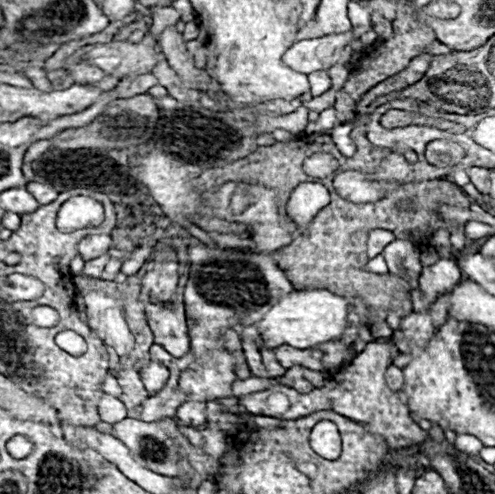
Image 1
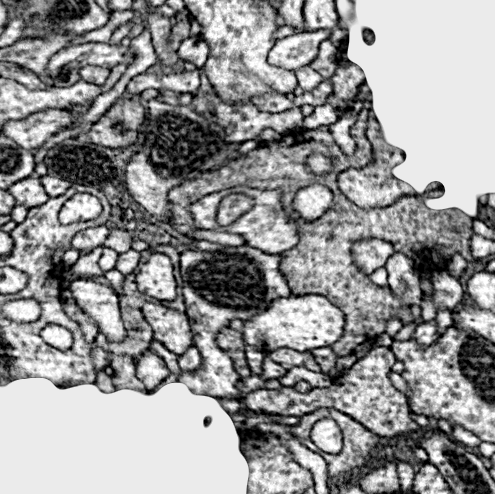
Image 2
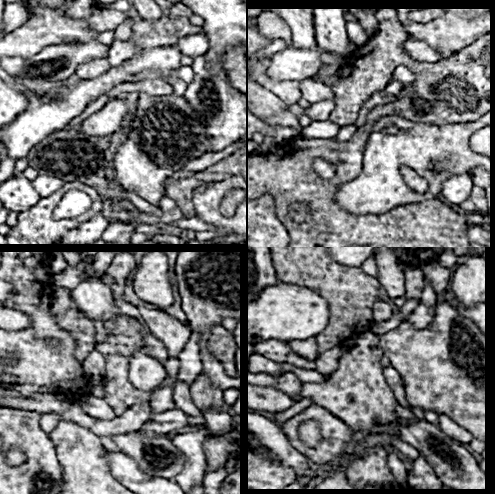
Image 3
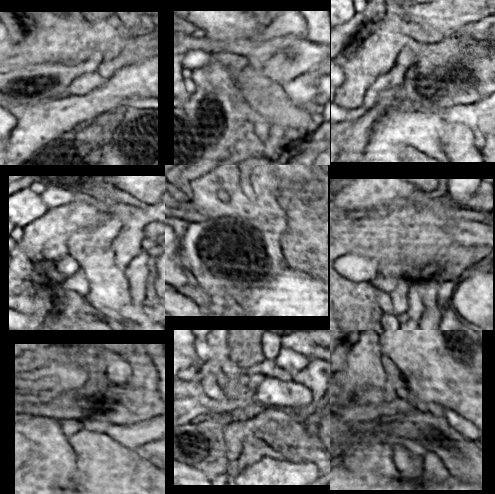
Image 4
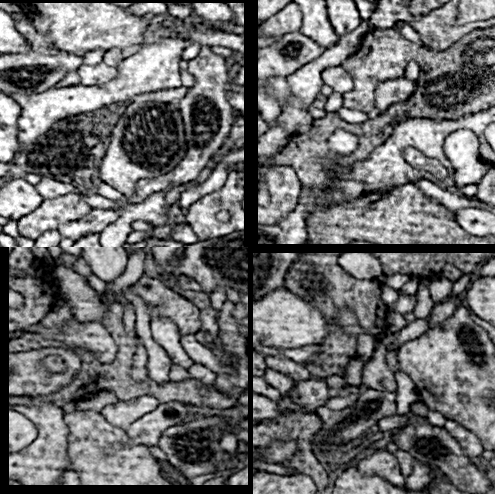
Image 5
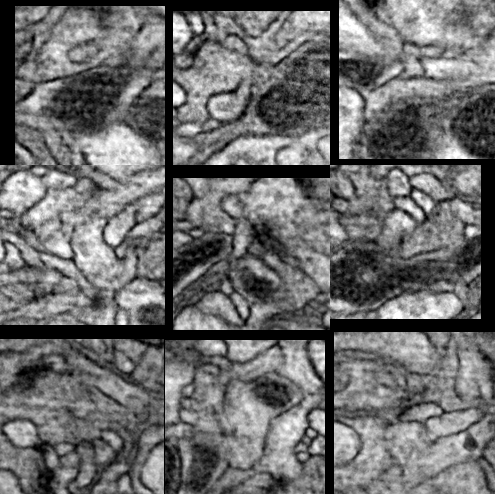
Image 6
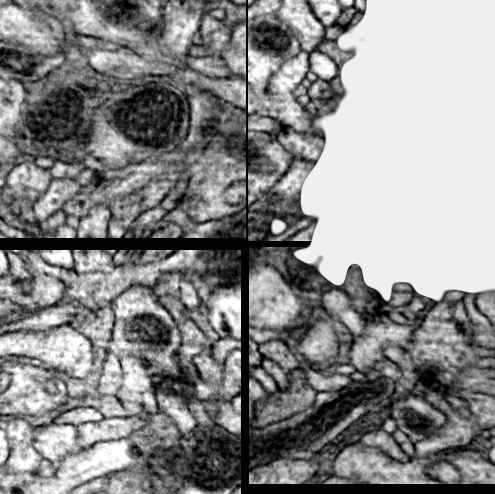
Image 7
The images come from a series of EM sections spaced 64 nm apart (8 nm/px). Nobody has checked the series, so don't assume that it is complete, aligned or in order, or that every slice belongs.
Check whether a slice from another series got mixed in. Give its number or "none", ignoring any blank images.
none

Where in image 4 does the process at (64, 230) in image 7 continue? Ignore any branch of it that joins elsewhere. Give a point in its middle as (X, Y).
(69, 265)

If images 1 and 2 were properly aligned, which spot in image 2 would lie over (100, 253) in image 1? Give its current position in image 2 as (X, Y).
(95, 250)

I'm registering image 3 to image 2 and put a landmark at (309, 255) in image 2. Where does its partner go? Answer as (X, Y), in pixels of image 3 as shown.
(293, 249)

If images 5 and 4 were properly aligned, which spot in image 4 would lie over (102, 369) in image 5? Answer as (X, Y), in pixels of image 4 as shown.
(110, 390)

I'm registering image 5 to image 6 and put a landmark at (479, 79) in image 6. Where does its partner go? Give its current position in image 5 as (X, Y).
(137, 87)

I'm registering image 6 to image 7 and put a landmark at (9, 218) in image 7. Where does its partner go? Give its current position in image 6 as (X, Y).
(3, 222)

